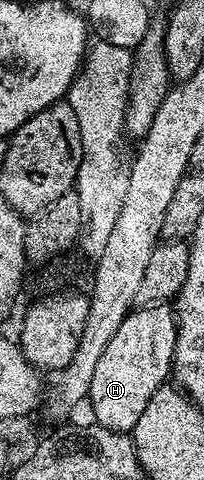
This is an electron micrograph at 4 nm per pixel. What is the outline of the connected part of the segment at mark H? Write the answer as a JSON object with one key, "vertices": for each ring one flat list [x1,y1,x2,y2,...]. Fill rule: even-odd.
{"vertices":[[167,305,140,306,127,314,125,321,121,321,121,329,113,333,109,345,105,345,105,353,101,353,101,358,97,360,93,381,87,390,87,399,95,414,93,419,96,424,119,432,134,432,137,421,141,421,141,413,145,413,145,405,149,405,149,397,153,397,153,393,157,393,157,389,164,386,172,374,176,326,175,312]]}

